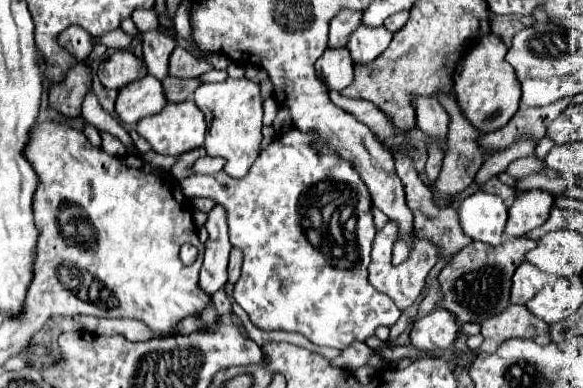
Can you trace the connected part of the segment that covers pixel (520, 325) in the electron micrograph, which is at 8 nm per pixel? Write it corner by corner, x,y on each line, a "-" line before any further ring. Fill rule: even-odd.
512,304
506,308
506,312
500,312
482,322
482,336
482,346
475,350
473,355
465,355
464,360
472,362
479,354
492,354
502,342
510,338
528,338
544,346
550,342
550,328
544,320
530,314
526,306

